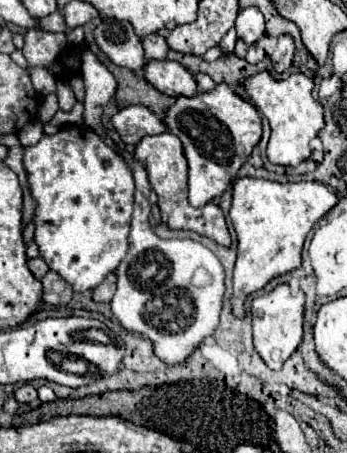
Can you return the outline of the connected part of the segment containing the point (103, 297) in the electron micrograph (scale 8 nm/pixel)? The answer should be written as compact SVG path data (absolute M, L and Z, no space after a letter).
M110 274L104 278L104 282L98 288L94 288L92 298L94 302L110 302L114 292L116 292L116 274Z

